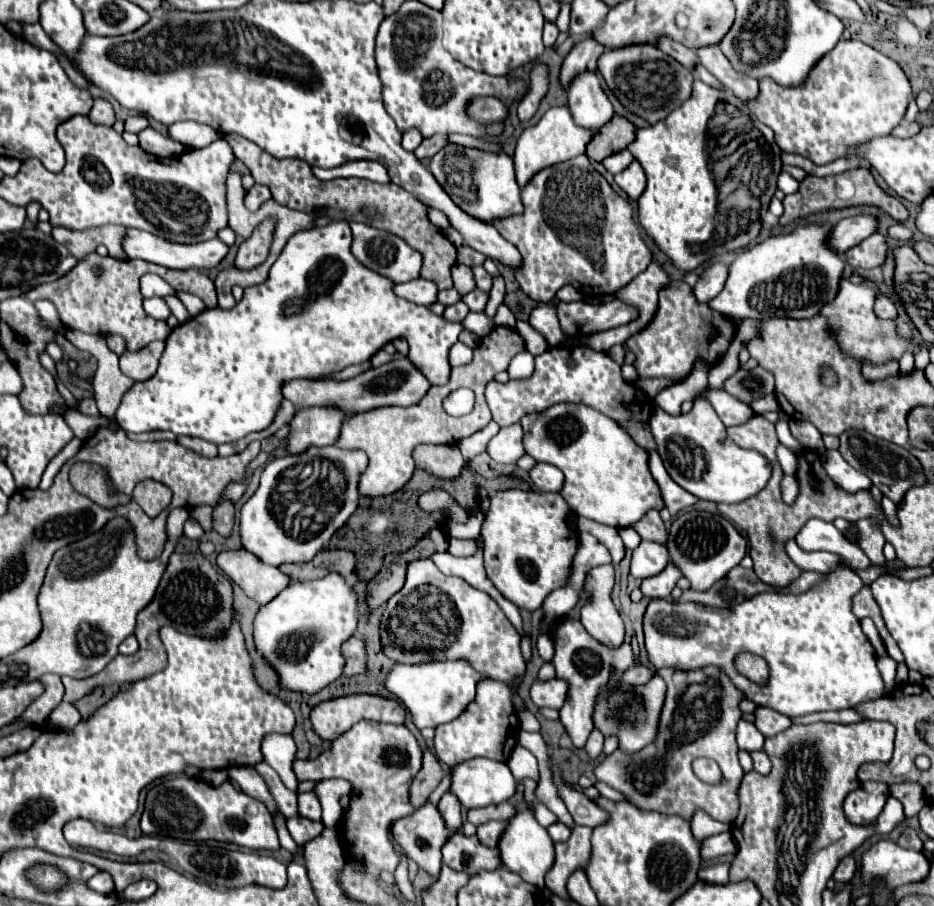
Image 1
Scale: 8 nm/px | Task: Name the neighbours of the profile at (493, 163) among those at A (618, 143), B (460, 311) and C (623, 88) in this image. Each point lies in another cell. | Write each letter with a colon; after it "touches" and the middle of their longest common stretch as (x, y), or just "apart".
A: apart
B: apart
C: apart

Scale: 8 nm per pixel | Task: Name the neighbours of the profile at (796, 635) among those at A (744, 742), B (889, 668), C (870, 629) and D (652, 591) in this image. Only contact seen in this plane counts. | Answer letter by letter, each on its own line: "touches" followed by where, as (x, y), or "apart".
A: apart
B: touches (880, 675)
C: touches (871, 644)
D: touches (661, 598)

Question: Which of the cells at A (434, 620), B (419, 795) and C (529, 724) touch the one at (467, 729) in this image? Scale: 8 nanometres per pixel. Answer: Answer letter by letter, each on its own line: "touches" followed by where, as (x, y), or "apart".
A: touches (498, 680)
B: touches (437, 759)
C: touches (518, 720)

